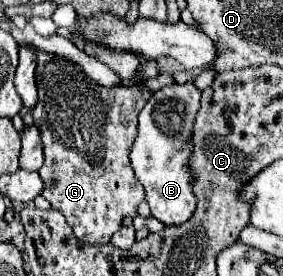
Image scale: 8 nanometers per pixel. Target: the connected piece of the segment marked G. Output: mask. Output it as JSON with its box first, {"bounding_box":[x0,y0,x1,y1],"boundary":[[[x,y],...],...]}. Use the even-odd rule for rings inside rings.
{"bounding_box":[32,52,154,244],"boundary":[[[38,52],[36,86],[38,104],[34,106],[32,116],[36,126],[40,128],[44,146],[44,164],[38,170],[44,180],[42,196],[52,204],[52,208],[60,210],[66,216],[78,240],[86,244],[106,244],[120,228],[122,218],[134,218],[138,214],[138,204],[146,200],[146,192],[136,180],[130,166],[130,148],[134,146],[138,132],[138,114],[154,92],[144,88],[142,84],[116,88],[100,86],[92,78],[88,78],[78,64],[46,52]]]}

